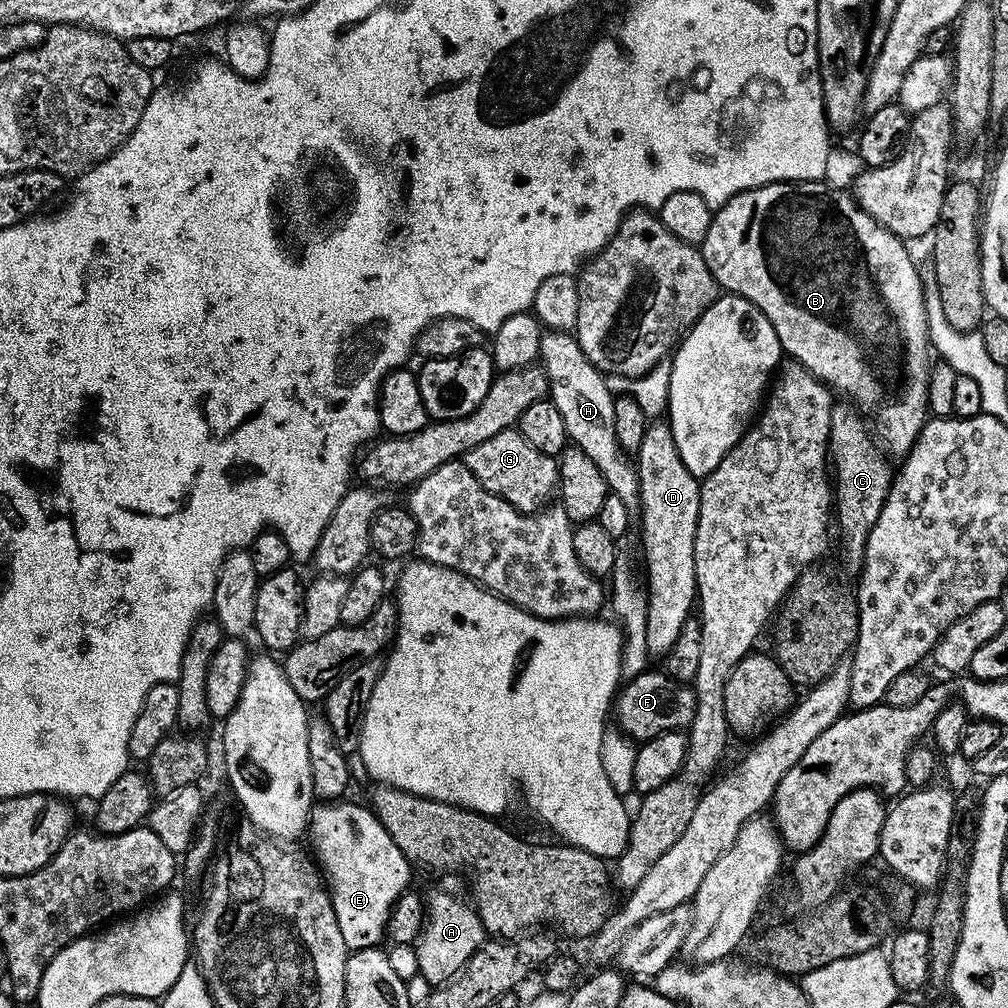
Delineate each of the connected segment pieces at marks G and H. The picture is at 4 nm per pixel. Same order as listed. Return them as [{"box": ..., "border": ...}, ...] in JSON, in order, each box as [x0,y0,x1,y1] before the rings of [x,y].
[{"box":[462,427,560,514],"border":[[[510,427],[494,434],[494,438],[486,438],[479,446],[474,446],[462,458],[462,463],[498,498],[510,502],[518,511],[531,514],[541,511],[549,503],[548,500],[557,495],[560,483],[560,469],[557,457],[542,454],[542,450],[530,446],[526,438],[515,428]]]},{"box":[539,332,640,517],"border":[[[544,332],[540,343],[539,367],[548,376],[548,391],[554,406],[566,422],[566,434],[575,447],[586,450],[594,458],[594,466],[602,470],[611,495],[622,498],[632,517],[640,515],[640,473],[633,457],[625,452],[615,434],[614,404],[616,396],[607,389],[605,373],[595,368],[586,358],[582,346],[572,332]]]}]

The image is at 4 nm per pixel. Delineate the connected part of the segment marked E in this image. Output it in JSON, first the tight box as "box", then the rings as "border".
{"box":[307,802,414,950],"border":[[[320,802],[313,807],[308,817],[307,839],[312,839],[311,851],[317,865],[322,866],[323,875],[330,885],[330,895],[334,914],[338,918],[338,930],[342,930],[342,942],[349,950],[357,948],[375,948],[385,939],[388,920],[392,916],[392,907],[403,892],[409,891],[408,879],[414,873],[413,865],[394,846],[394,838],[386,834],[382,822],[371,807],[345,802]]]}

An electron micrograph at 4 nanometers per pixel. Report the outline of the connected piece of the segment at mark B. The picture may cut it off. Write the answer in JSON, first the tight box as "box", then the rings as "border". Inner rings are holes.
{"box":[699,180,930,458],"border":[[[819,180],[767,184],[734,194],[734,198],[730,198],[721,208],[715,209],[710,222],[710,230],[706,230],[704,243],[699,245],[706,266],[710,266],[710,274],[714,274],[721,289],[727,290],[733,296],[746,298],[755,308],[762,310],[770,326],[774,326],[774,334],[778,334],[781,349],[787,355],[789,352],[792,355],[789,357],[795,363],[806,366],[806,370],[810,370],[823,384],[827,384],[833,393],[840,395],[841,392],[844,396],[853,396],[857,404],[855,407],[861,413],[869,412],[870,415],[876,416],[874,432],[878,437],[879,447],[889,457],[897,456],[897,458],[908,455],[918,434],[930,419],[928,411],[930,345],[928,343],[928,319],[924,305],[924,282],[921,269],[916,269],[908,248],[909,245],[899,236],[890,234],[890,230],[886,230],[877,220],[870,218],[870,214],[866,214],[866,210],[862,210],[849,193],[847,196],[842,189],[831,188],[828,182]]]}

